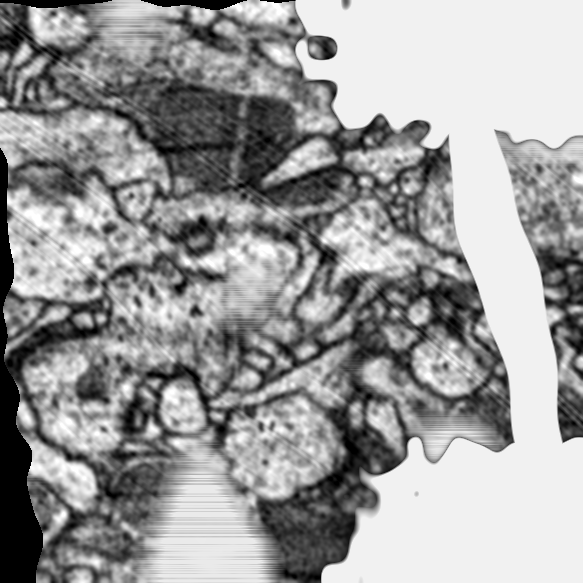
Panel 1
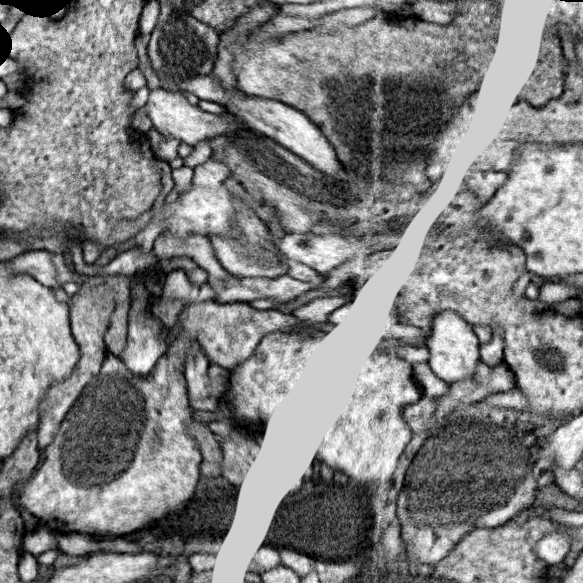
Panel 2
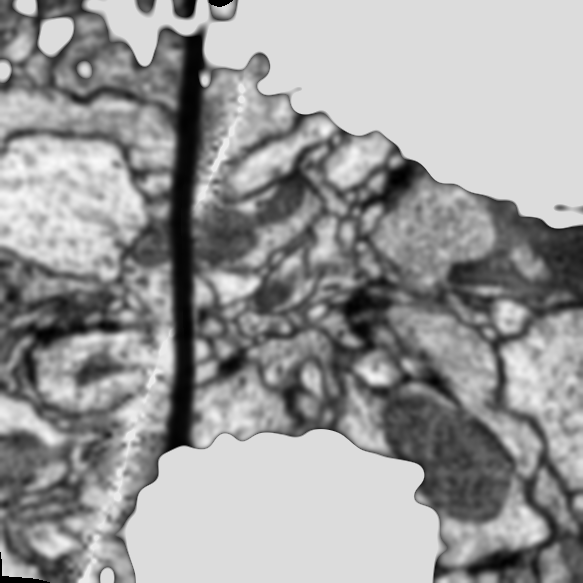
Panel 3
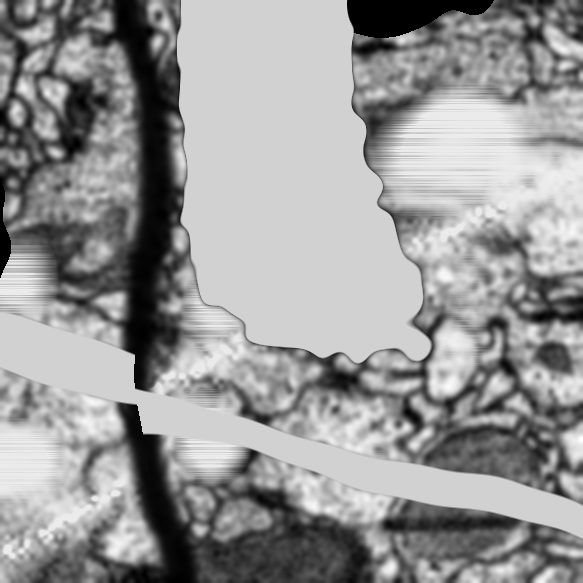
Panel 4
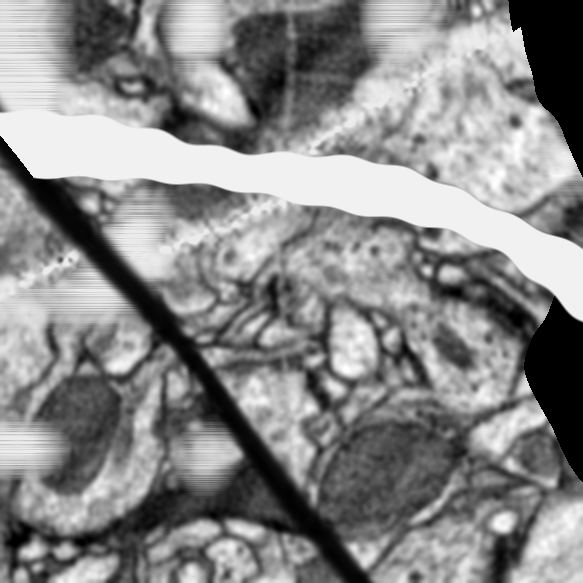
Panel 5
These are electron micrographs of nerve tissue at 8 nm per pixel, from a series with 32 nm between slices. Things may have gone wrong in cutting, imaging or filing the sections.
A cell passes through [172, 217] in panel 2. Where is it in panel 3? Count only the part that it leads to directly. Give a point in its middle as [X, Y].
[324, 252]

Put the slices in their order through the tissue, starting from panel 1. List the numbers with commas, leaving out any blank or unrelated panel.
1, 5, 2, 4, 3

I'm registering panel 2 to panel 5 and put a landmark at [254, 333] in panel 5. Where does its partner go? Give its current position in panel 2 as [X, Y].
[325, 310]

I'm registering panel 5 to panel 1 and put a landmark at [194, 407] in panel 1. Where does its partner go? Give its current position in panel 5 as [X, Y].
[342, 347]

